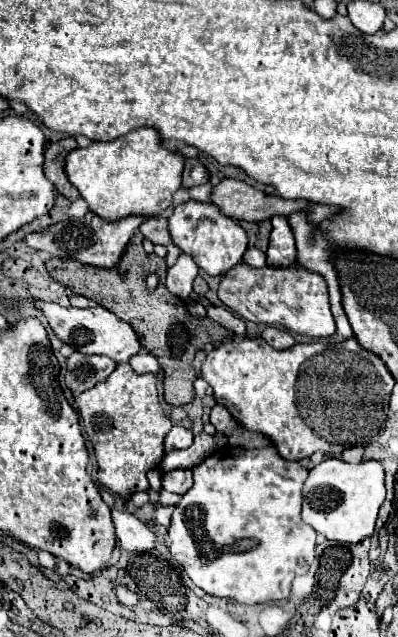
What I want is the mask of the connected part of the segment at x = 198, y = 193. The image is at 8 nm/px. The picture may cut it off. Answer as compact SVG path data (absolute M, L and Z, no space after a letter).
M202 183L202 185L190 187L190 189L188 189L188 195L190 195L190 199L194 199L194 201L208 201L210 191L212 191L212 185L210 185L210 183Z

